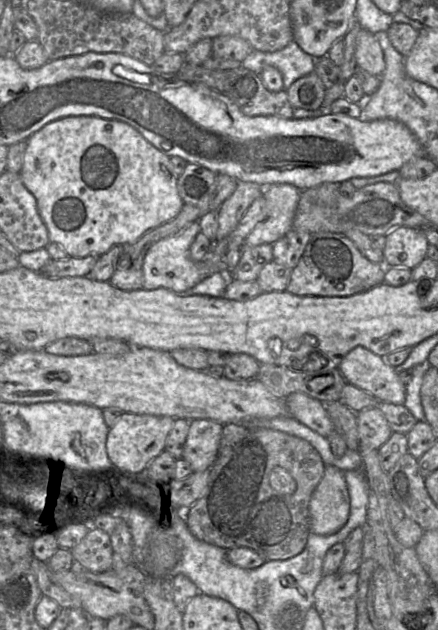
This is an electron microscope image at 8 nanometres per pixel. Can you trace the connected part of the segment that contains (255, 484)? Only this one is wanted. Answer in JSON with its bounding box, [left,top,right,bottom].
[176,428,325,561]

